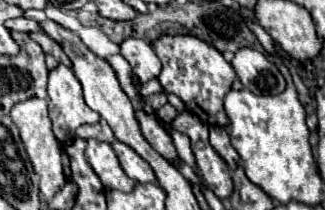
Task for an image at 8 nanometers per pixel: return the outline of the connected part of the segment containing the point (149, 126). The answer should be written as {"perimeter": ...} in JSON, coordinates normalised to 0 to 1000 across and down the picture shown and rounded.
{"perimeter":[[[431,524],[418,533],[418,562],[425,562],[425,581],[431,581],[437,648],[455,667],[455,686],[462,686],[492,743],[505,743],[517,771],[548,781],[554,752],[548,752],[542,705],[535,705],[523,648],[511,638],[511,619],[505,619],[468,552],[455,552],[455,543],[431,533]]]}

